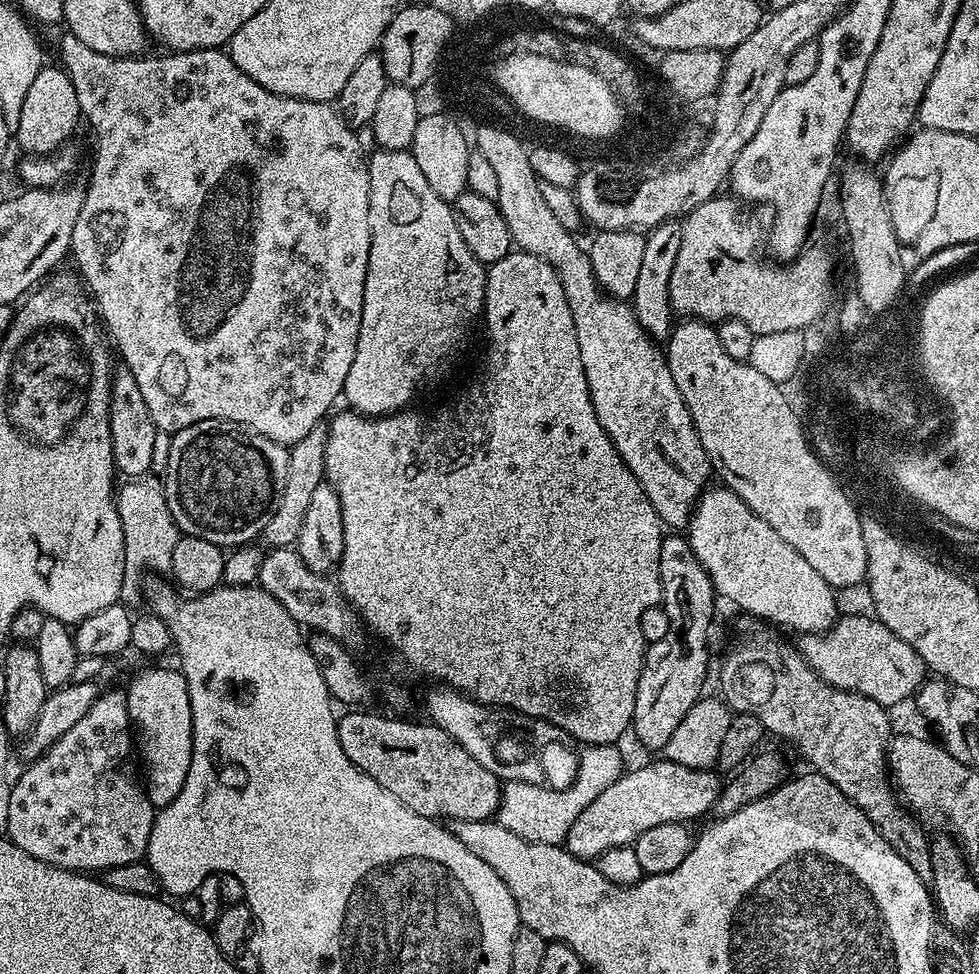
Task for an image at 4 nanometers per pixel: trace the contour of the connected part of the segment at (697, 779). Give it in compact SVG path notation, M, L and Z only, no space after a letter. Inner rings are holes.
M657 758L653 764L644 764L633 772L632 769L625 771L624 775L618 778L618 782L606 786L606 790L602 790L602 794L598 794L598 798L594 798L594 802L590 802L590 806L586 806L586 810L582 810L582 814L574 820L574 826L568 831L566 841L569 854L579 860L592 862L603 852L635 845L636 839L646 834L646 830L662 826L662 822L693 822L692 820L698 819L699 816L711 813L716 807L716 799L720 796L722 787L722 780L714 773L712 770L675 764L663 758Z

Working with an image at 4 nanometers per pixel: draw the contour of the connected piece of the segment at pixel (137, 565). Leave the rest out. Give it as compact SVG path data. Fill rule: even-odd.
M149 474L127 481L117 493L117 508L124 534L124 572L123 584L120 587L120 600L132 606L138 596L140 598L140 582L146 570L165 573L169 571L172 552L180 537L180 531L169 514L169 506L165 500L163 481Z

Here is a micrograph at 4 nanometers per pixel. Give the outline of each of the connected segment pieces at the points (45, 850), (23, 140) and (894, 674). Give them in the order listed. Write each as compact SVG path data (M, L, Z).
M101 691L88 713L74 722L58 742L27 767L20 777L15 777L9 790L6 836L14 846L18 846L18 850L26 850L26 854L55 868L69 868L81 874L103 874L108 868L138 864L147 857L150 830L157 809L150 802L134 755L134 732L130 727L128 701L123 691Z
M45 66L40 69L38 78L30 86L30 91L26 93L26 98L22 102L22 114L18 126L14 130L14 140L20 143L20 148L24 154L33 156L49 156L52 152L65 147L69 143L68 135L76 128L76 123L81 123L82 117L78 106L78 94L74 94L74 82L70 82L67 72L63 67Z
M841 615L829 632L801 635L798 651L830 686L856 692L892 710L903 700L911 701L924 684L924 660L914 646L902 642L881 620L868 616Z

